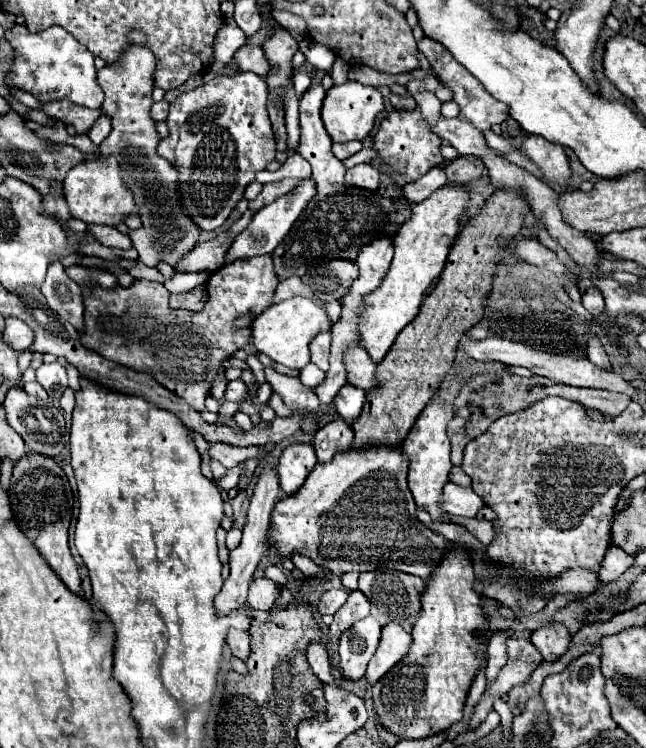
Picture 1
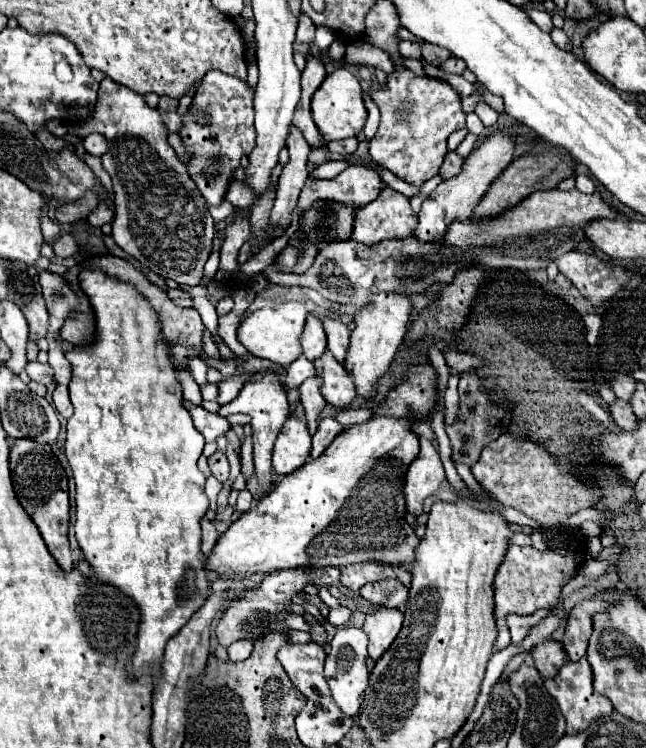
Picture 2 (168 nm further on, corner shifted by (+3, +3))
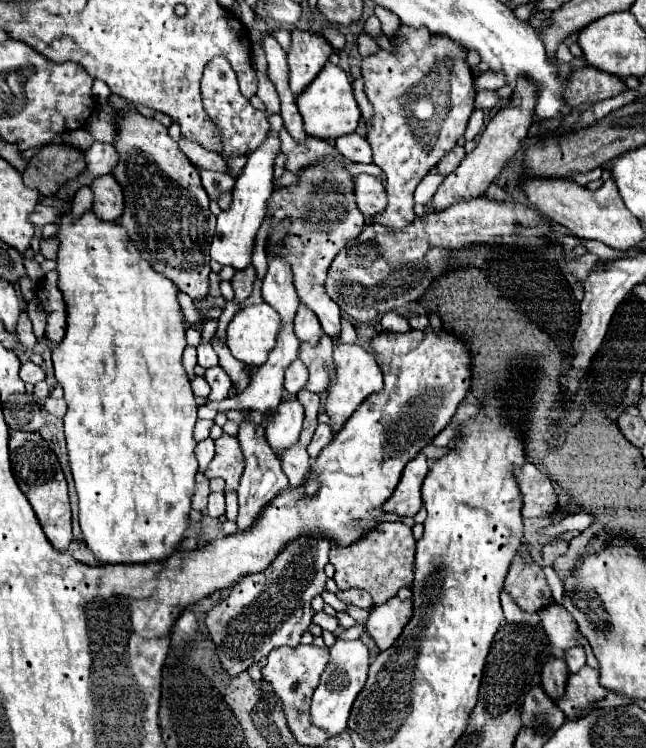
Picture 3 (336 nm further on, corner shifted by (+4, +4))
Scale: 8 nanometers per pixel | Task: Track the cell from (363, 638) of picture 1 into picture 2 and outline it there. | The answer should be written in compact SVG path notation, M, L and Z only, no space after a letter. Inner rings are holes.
M345 626L341 628L333 640L331 640L331 650L327 654L325 660L325 678L331 690L331 698L333 702L341 708L341 712L349 718L357 716L359 710L359 700L367 688L367 680L369 680L369 670L365 666L367 660L367 636L361 628L353 628L353 626Z

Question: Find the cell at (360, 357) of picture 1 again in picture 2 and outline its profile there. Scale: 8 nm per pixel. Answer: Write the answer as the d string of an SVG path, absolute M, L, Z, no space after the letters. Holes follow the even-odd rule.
M321 316L325 334L327 334L327 348L333 352L333 356L337 358L337 362L345 362L345 352L349 346L349 330L347 326L339 320L339 318L331 318L331 316Z

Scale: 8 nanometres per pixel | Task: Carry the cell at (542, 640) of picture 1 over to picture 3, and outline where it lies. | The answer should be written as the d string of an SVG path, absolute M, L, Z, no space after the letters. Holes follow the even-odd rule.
M548 657L548 663L544 663L542 667L542 687L544 691L552 697L558 699L564 695L564 687L566 687L566 679L568 679L568 667L564 663L562 657Z

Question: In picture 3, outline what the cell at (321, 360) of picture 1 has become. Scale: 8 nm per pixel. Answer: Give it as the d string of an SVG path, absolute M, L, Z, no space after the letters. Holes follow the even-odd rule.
M306 305L298 307L294 319L294 333L300 343L318 343L322 337L322 327L318 323L318 317Z

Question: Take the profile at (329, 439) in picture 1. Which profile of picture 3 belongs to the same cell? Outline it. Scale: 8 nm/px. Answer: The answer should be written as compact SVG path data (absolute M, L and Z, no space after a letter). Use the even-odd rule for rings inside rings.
M320 423L318 429L316 429L316 433L314 433L312 443L308 445L308 453L310 453L310 457L316 459L318 453L320 453L320 451L330 443L330 441L332 441L332 437L334 437L332 429L330 429L326 423Z

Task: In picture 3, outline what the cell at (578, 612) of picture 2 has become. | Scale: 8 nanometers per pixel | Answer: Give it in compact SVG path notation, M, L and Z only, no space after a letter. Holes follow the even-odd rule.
M570 647L570 649L566 649L566 651L564 651L564 659L566 659L566 665L568 665L570 673L580 671L580 669L586 665L584 647Z

